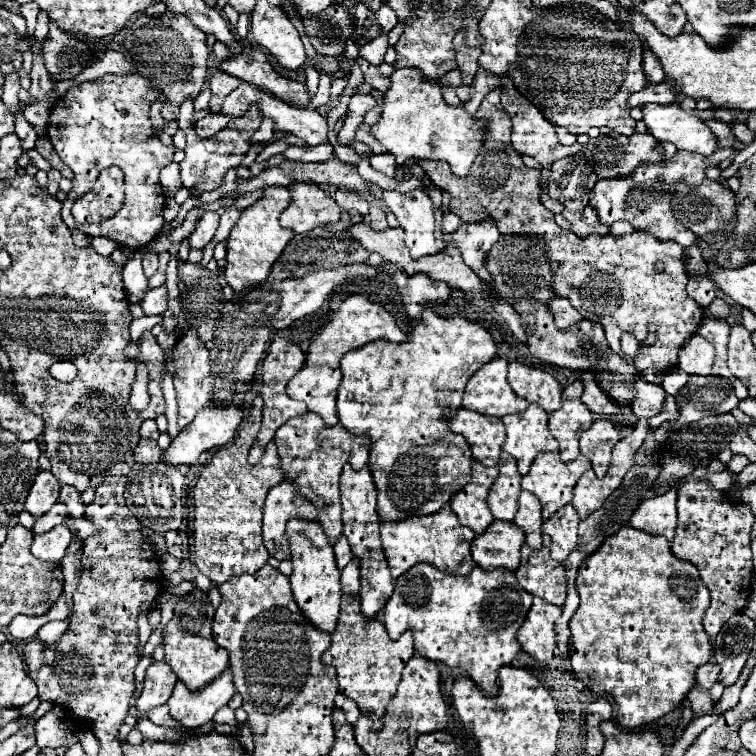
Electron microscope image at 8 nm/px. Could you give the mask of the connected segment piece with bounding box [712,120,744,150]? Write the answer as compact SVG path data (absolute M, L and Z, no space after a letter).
M712 120L712 132L716 134L720 146L728 146L728 148L736 148L736 150L744 148L744 144L740 144L740 142L732 136L732 130L730 130L730 126L728 126L726 122Z

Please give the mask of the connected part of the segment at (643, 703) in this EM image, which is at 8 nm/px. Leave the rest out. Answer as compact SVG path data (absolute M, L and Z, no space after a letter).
M624 526L620 528L620 532L616 536L610 536L608 540L604 540L604 544L598 548L598 552L594 552L592 556L588 556L578 572L576 578L576 592L580 596L580 606L576 610L576 614L570 620L570 632L572 632L572 642L570 642L570 662L574 668L574 674L584 682L584 686L592 692L598 694L608 694L610 698L614 698L616 702L616 724L634 730L640 728L644 724L650 724L658 718L662 718L664 714L668 714L670 710L674 710L690 692L690 688L696 684L696 668L706 664L712 658L712 644L708 634L702 628L702 618L706 608L710 606L710 594L708 588L704 586L704 582L700 580L698 568L690 562L678 560L672 552L670 552L670 542L664 536L652 536L652 534L644 534L636 528Z

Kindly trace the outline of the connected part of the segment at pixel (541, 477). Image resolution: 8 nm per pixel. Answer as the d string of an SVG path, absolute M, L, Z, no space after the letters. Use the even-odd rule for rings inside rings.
M544 452L536 456L530 472L522 478L522 490L538 496L542 518L548 520L558 508L572 502L572 488L586 470L590 470L590 460L586 456L564 464L558 452Z

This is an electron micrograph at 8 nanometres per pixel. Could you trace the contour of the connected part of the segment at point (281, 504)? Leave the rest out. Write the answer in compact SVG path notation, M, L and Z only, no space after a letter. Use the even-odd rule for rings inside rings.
M282 482L272 488L264 502L264 546L276 560L290 560L290 546L286 540L286 522L292 518L316 520L314 506L304 500L292 482Z

